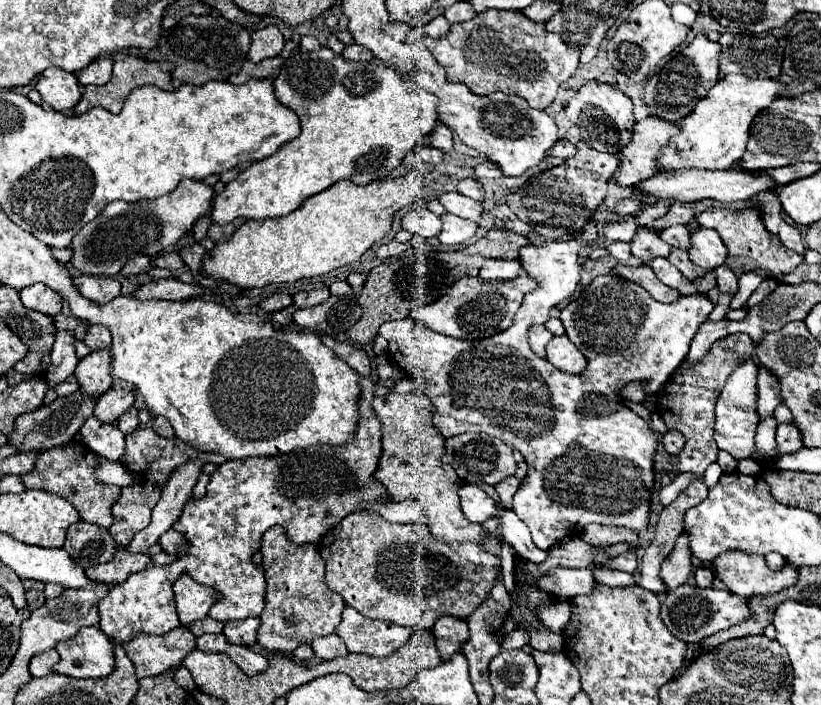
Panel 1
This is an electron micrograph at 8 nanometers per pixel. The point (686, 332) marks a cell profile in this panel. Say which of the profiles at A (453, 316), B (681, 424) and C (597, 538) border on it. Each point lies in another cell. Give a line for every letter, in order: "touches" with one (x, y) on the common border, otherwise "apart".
A: touches (467, 339)
B: touches (669, 377)
C: touches (608, 525)

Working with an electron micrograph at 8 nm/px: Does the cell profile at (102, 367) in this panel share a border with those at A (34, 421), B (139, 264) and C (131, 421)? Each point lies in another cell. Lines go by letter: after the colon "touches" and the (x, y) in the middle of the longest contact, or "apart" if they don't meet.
A: touches (86, 393)
B: apart
C: apart

